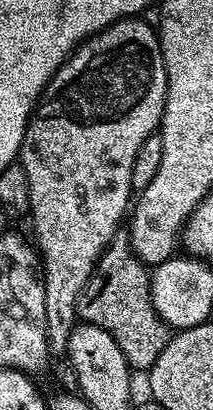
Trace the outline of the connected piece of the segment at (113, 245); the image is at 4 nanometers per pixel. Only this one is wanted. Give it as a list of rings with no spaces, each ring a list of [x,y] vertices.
[[[115,239],[102,252],[94,276],[78,299],[78,315],[83,322],[103,328],[120,347],[131,370],[149,371],[169,343],[172,330],[160,319],[150,294],[151,270],[125,240]]]

